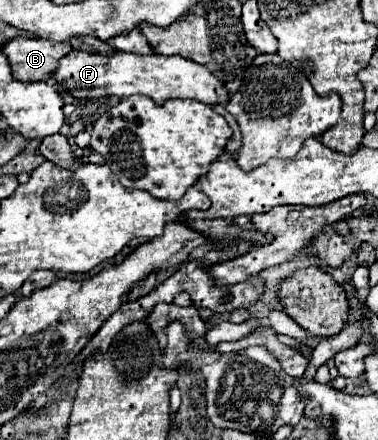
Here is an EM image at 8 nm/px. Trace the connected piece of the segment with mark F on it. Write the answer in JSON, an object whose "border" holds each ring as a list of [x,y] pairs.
{"border":[[[71,51],[67,57],[61,59],[59,69],[55,71],[53,79],[65,85],[77,99],[105,99],[109,95],[117,97],[131,97],[131,95],[145,95],[151,97],[155,103],[163,105],[167,99],[199,99],[207,105],[227,103],[229,93],[225,85],[203,65],[187,61],[179,55],[163,57],[163,55],[133,55],[115,51],[113,57],[105,57],[99,53],[83,53]]]}

